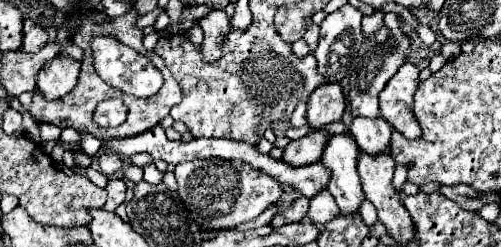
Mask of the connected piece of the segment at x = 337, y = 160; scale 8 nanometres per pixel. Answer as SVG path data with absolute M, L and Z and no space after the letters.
M332 134L324 146L320 164L330 170L328 190L344 214L358 212L364 192L356 172L358 146L350 134Z

